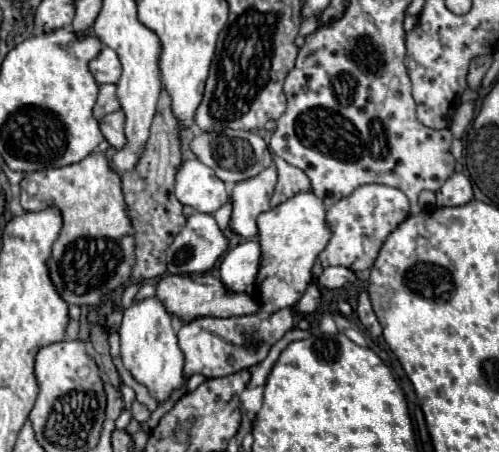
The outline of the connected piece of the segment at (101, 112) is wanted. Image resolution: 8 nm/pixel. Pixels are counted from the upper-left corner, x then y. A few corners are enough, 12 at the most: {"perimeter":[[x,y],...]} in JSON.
{"perimeter":[[115,84],[101,86],[95,118],[121,110]]}

